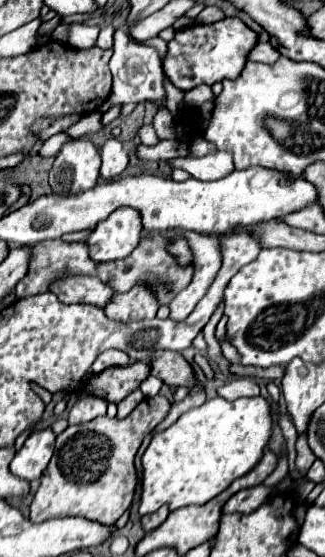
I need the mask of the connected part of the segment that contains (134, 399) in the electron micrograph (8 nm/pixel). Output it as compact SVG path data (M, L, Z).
M135 389L131 395L127 395L117 407L119 407L119 411L117 411L117 417L119 419L123 419L123 417L127 417L139 403L141 403L141 399L143 399L145 395L139 391L139 389Z

